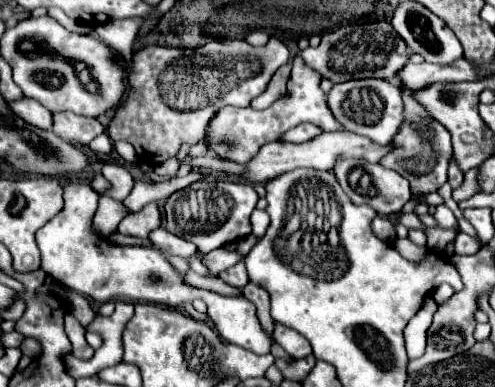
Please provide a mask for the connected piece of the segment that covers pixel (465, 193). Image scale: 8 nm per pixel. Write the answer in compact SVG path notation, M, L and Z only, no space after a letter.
M474 169L464 175L464 183L462 183L458 189L452 191L452 197L454 197L456 201L470 199L470 197L476 193L476 179L474 179L474 177L476 177L476 171L474 171Z

